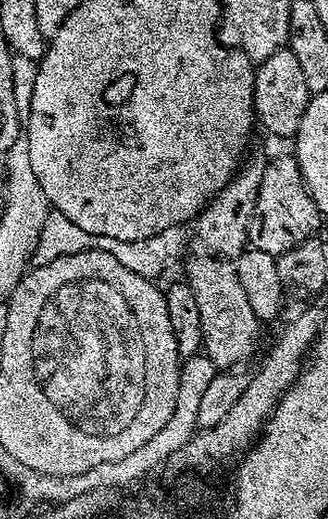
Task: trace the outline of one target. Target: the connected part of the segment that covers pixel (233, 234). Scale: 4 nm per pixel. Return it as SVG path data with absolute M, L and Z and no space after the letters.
M246 160L237 167L234 175L226 182L226 186L222 186L222 190L218 190L216 195L200 209L199 216L194 220L196 240L204 247L201 249L220 258L235 258L248 244L248 223L254 214L254 202L258 186L262 182L265 161Z

